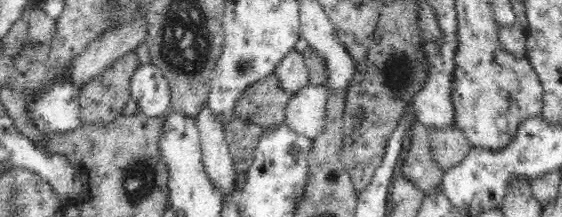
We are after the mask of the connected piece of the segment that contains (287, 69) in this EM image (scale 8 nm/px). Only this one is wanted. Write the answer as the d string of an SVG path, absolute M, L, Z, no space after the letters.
M296 50L290 51L279 62L274 72L276 77L280 79L280 85L286 89L286 92L290 93L290 96L309 83L308 69L303 60L303 55Z

